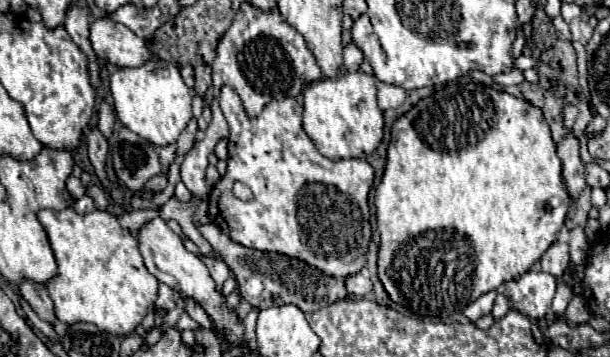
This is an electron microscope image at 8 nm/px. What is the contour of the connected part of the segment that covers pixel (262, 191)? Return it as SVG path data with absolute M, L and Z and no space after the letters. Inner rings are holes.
M223 87L219 103L230 129L227 159L229 167L225 177L221 177L221 181L211 191L209 219L219 225L227 237L245 247L275 251L287 257L301 259L311 267L317 267L325 275L337 279L359 273L367 265L371 243L371 209L367 197L375 179L375 169L365 159L331 161L323 157L301 127L303 105L297 99L281 99L269 103L255 119L247 117L239 95L231 91L231 87ZM235 181L245 183L253 191L253 197L249 201L241 201L233 195Z

